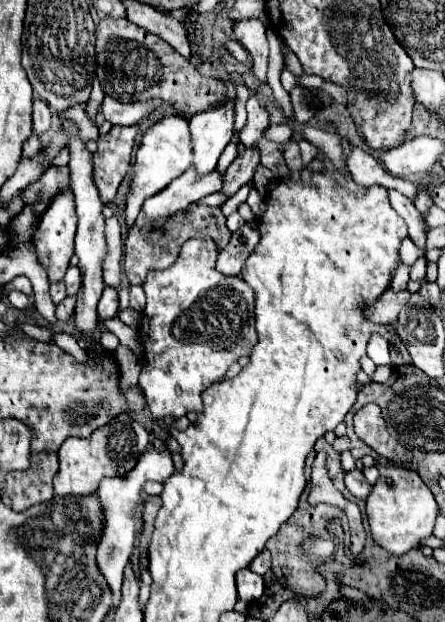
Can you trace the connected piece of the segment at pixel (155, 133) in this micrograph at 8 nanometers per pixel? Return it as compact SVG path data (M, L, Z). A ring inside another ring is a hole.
M166 117L164 121L154 123L142 137L142 143L138 147L136 153L136 161L134 161L134 177L132 177L132 185L130 185L130 193L126 197L126 221L134 223L134 219L138 217L138 211L142 207L142 203L160 193L172 179L176 179L178 175L182 175L182 171L186 171L190 167L190 131L188 131L188 119L186 117Z

